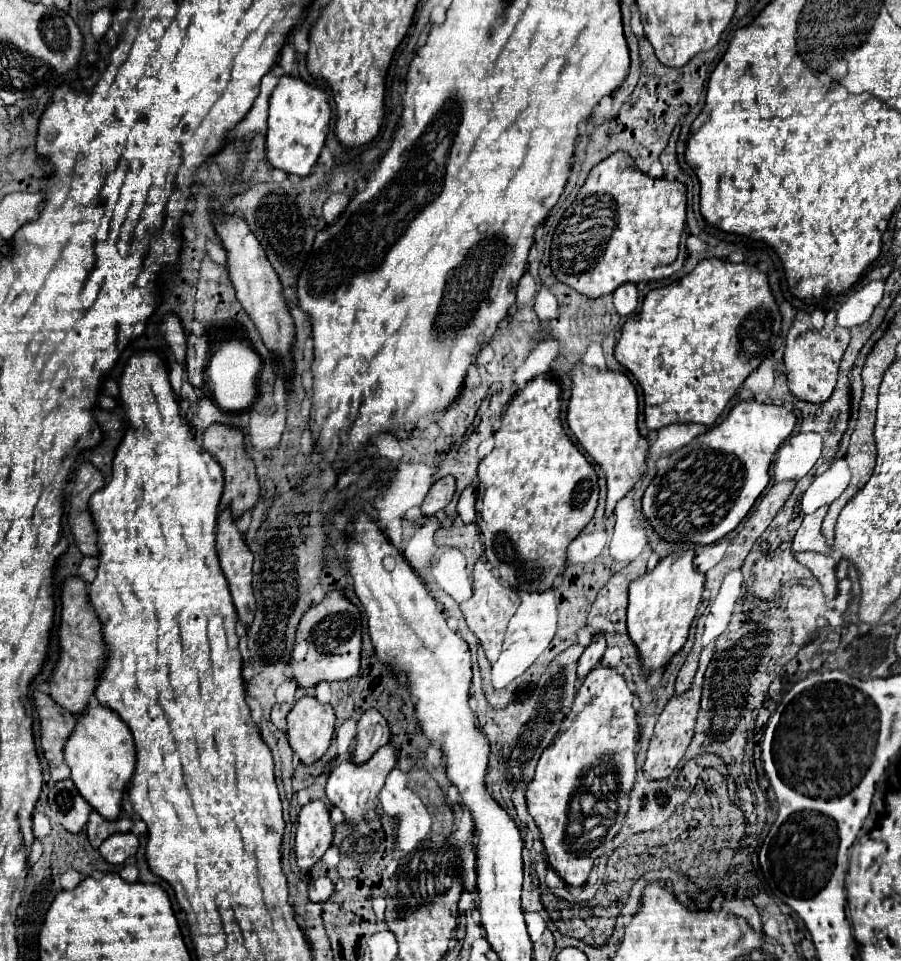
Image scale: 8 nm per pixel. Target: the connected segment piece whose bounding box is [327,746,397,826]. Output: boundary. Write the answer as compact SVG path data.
M383 746L379 748L369 762L365 764L353 764L353 762L341 762L327 780L327 798L333 802L333 806L341 808L347 816L347 820L351 820L355 826L365 822L365 816L369 814L369 810L375 808L375 800L385 784L385 778L389 776L389 772L395 768L397 758L393 758L393 748L391 746Z

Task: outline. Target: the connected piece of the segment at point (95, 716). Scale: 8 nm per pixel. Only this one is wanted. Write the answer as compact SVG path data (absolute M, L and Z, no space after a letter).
M89 706L89 710L77 718L75 732L65 744L65 762L71 768L73 784L89 806L105 820L117 820L121 816L123 794L135 772L135 744L125 722L103 708L105 706Z

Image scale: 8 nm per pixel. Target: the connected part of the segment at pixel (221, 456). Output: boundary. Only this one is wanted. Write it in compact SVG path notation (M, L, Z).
M213 424L203 432L201 438L201 446L221 464L223 468L223 478L225 478L225 486L223 486L223 496L221 496L221 504L219 504L219 512L229 508L233 520L239 520L243 512L251 510L257 500L259 500L259 480L255 474L255 464L253 460L247 456L245 446L243 446L243 434L241 430L235 428L227 428L223 424Z

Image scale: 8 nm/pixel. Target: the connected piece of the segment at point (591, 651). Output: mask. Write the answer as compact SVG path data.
M595 634L591 644L585 648L583 656L579 658L579 668L577 668L577 676L585 678L591 670L597 668L597 664L601 662L605 654L605 636L603 634Z

